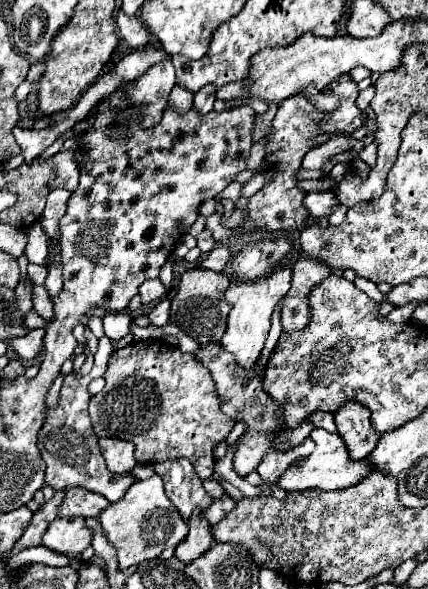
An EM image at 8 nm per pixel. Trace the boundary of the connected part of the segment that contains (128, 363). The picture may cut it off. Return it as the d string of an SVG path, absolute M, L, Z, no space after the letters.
M162 339L130 343L116 349L110 355L106 369L106 387L90 399L92 429L98 437L116 437L136 445L136 459L142 465L154 465L176 457L186 457L194 463L196 473L202 479L212 477L214 469L214 447L228 437L234 427L234 419L222 413L220 399L208 369L194 359L190 353L182 353L176 345Z

